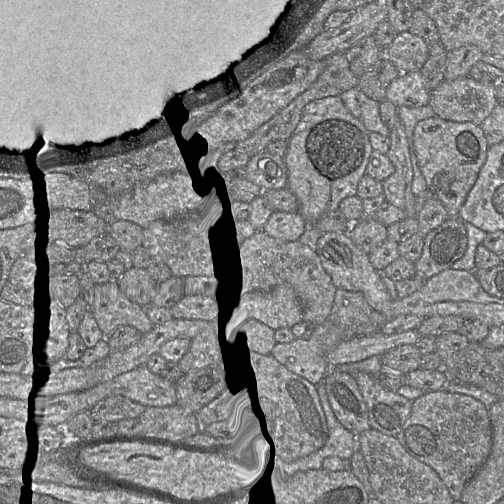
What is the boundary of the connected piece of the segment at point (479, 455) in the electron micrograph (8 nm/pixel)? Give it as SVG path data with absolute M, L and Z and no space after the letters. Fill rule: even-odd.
M445 389L427 392L412 401L410 415L396 438L410 455L438 474L454 501L460 501L464 487L492 448L489 409L471 396Z

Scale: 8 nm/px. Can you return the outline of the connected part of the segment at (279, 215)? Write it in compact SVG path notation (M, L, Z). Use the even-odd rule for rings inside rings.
M283 211L273 212L268 222L264 225L263 231L266 234L276 239L285 240L285 241L299 241L300 237L304 234L309 224L315 224L315 223L308 223L306 219L302 216L302 214L298 211L297 212L283 212Z

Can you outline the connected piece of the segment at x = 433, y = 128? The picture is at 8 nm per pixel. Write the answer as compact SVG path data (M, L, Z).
M438 116L427 118L416 124L414 147L428 189L442 202L448 217L459 216L487 158L489 146L481 125L444 120Z

